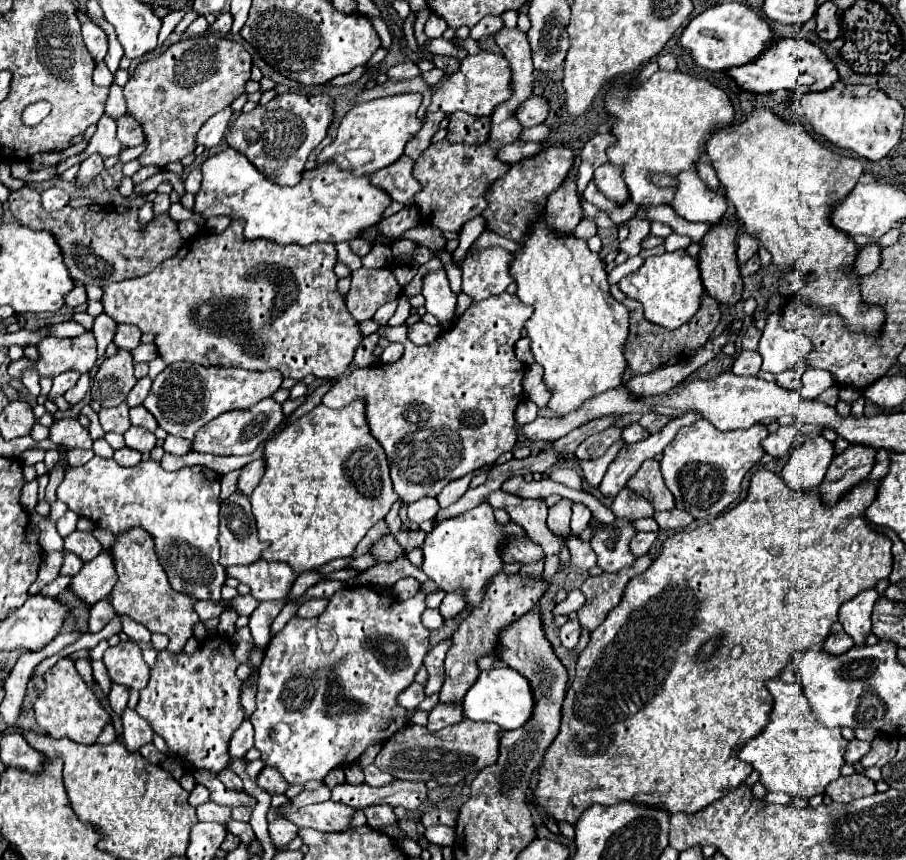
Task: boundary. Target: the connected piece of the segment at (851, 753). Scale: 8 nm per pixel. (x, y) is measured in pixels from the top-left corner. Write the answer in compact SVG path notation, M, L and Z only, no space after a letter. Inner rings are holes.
M854 738L854 740L848 744L848 750L844 752L844 760L846 760L848 764L854 764L854 762L858 762L868 750L870 750L870 742L862 742L862 740Z

